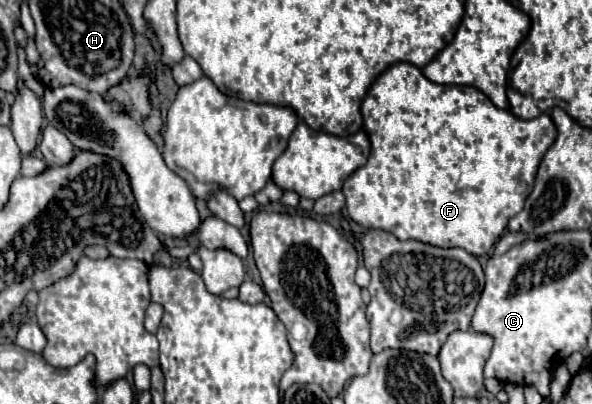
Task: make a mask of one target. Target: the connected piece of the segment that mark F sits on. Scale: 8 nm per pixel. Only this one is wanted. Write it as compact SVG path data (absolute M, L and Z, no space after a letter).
M395 63L383 75L377 77L377 81L371 85L367 97L363 99L361 115L363 115L363 131L367 133L367 137L371 141L371 155L369 155L367 163L363 167L359 167L343 183L345 207L347 207L349 219L353 219L357 225L361 225L365 229L389 231L401 241L415 239L415 241L421 241L421 243L427 243L433 247L461 247L475 257L487 255L493 249L493 245L499 241L499 237L503 235L507 221L523 209L523 203L529 195L529 187L533 187L533 179L535 179L537 167L541 163L541 157L545 155L549 145L555 141L555 125L547 113L543 113L535 119L529 119L529 121L515 119L515 115L511 115L507 109L497 109L479 89L469 87L469 85L437 85L437 83L429 81L421 73L421 69L411 63Z

